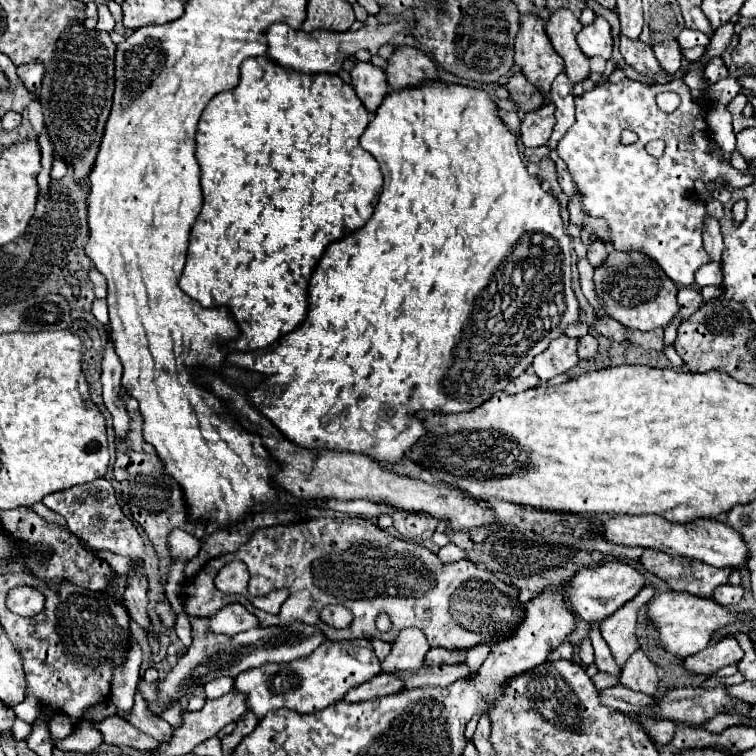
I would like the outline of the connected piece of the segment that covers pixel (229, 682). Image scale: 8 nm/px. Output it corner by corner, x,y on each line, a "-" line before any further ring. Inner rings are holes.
217,678
209,684
205,684
207,698
219,698
219,696
225,696
227,692
231,692
233,690
233,680
235,678

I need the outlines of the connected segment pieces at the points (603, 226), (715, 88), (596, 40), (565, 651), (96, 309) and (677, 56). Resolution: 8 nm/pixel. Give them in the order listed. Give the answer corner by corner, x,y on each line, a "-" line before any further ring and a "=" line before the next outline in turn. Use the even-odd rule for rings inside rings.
583,218
583,231
581,232
581,240
585,246
589,240
589,235
597,234
604,241
610,242
609,229
607,228
607,222
602,218
=
721,78
717,84
713,84
709,88
711,100
719,102
719,104
725,104
725,106
739,94
743,94
743,86
735,78
=
595,18
593,24
583,26
577,34
577,44
583,50
585,56
601,56
605,60
611,58
613,38
611,38
611,26
605,18
=
563,642
561,648
553,648
553,652
549,654
549,660
559,660
559,658
565,658
565,660
571,660
573,658
573,644
569,642
=
95,299
92,303
91,309
95,318
99,320
99,323
102,325
108,325
109,316
106,299
=
667,40
663,44
657,44
653,50
655,50
657,60
661,62
661,66
669,74
675,74
679,70
679,66
681,66
681,48
675,40

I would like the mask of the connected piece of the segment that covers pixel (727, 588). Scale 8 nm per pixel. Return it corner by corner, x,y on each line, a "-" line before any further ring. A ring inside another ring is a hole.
731,584
717,586
715,592
713,592
713,598
715,598
719,604
727,606
727,608
739,604
739,602
741,602
741,596
743,596
743,588
741,588
741,586
731,586

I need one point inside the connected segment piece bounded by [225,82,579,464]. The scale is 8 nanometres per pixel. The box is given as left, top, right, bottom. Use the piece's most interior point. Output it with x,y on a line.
466,254

